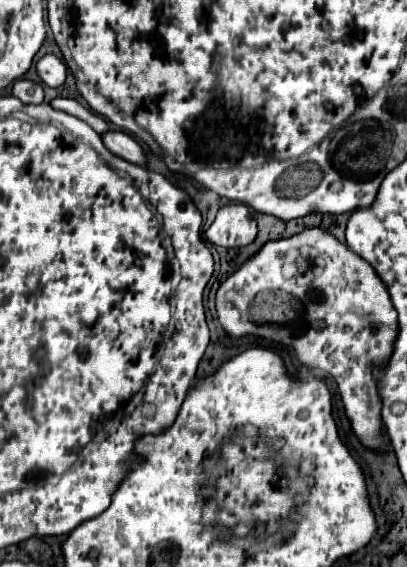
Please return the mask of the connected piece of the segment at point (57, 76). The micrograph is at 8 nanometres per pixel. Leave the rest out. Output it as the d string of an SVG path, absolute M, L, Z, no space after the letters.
M45 54L39 62L37 62L37 74L39 78L47 84L47 86L61 86L65 82L65 76L67 76L67 70L65 70L65 64L53 56L53 54Z

